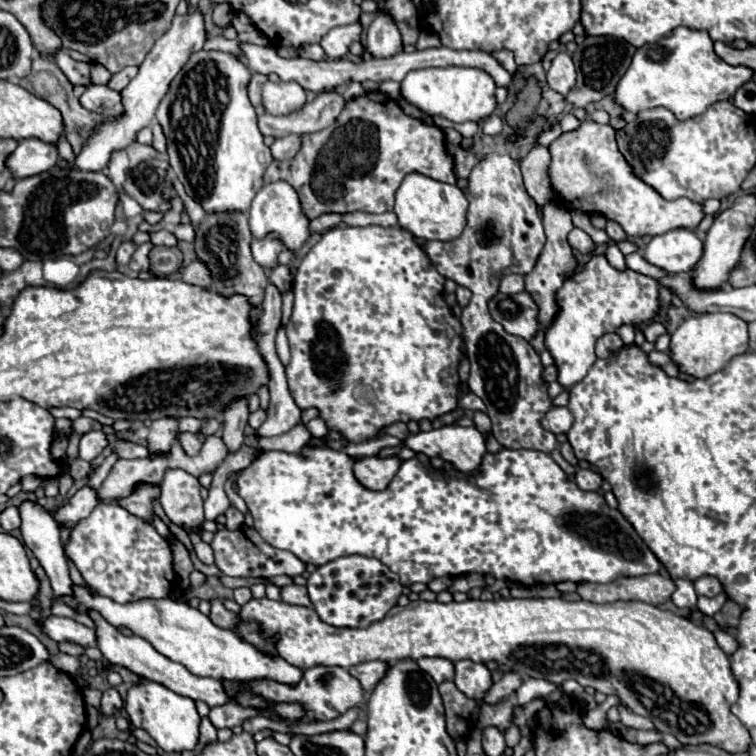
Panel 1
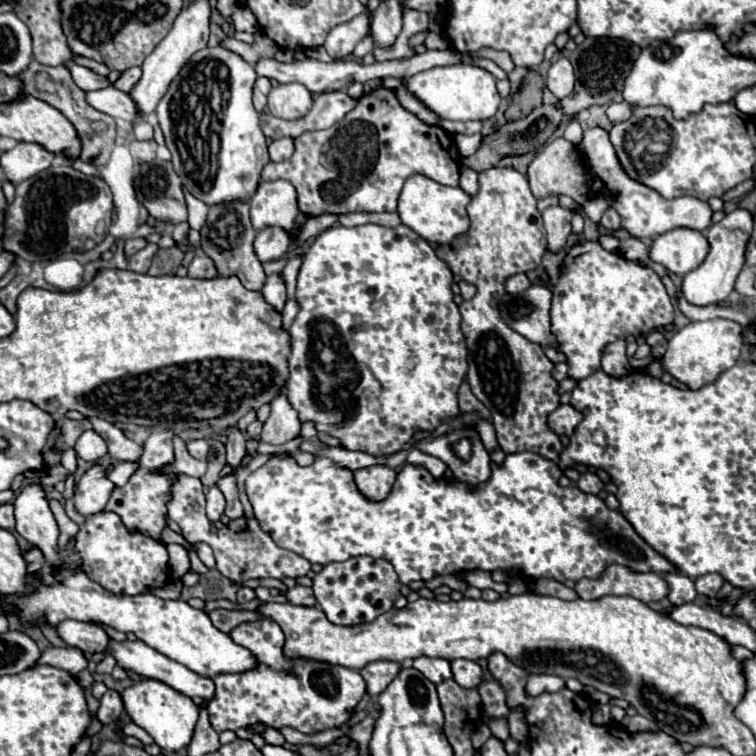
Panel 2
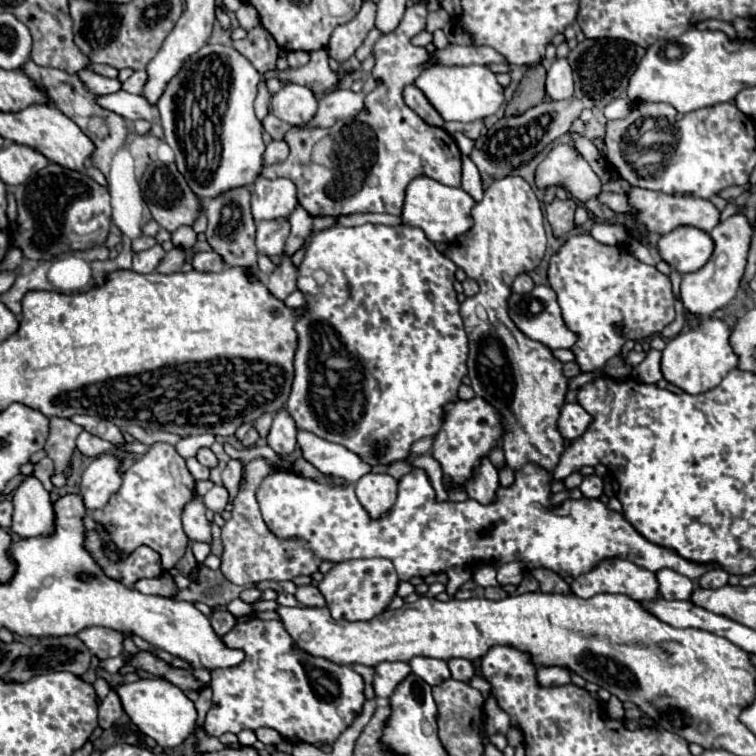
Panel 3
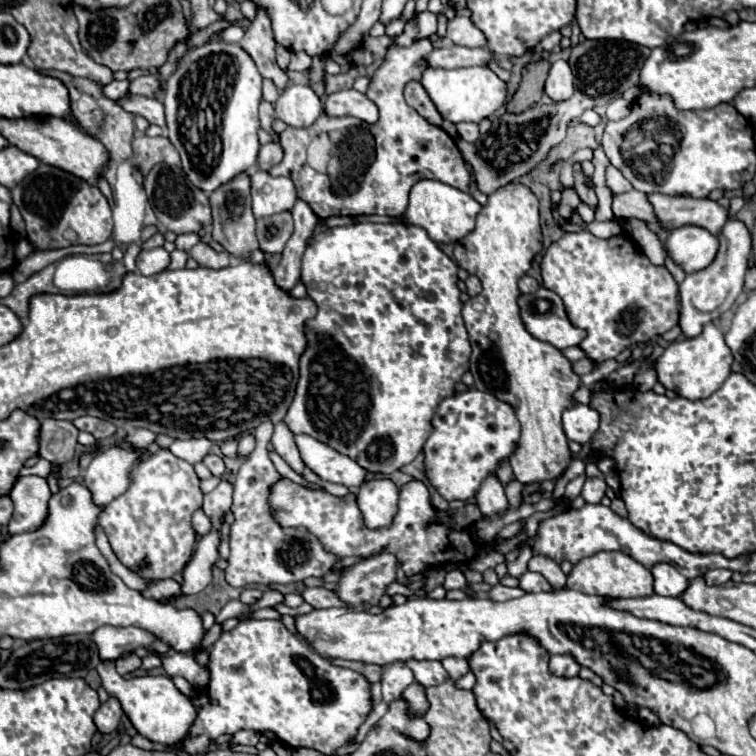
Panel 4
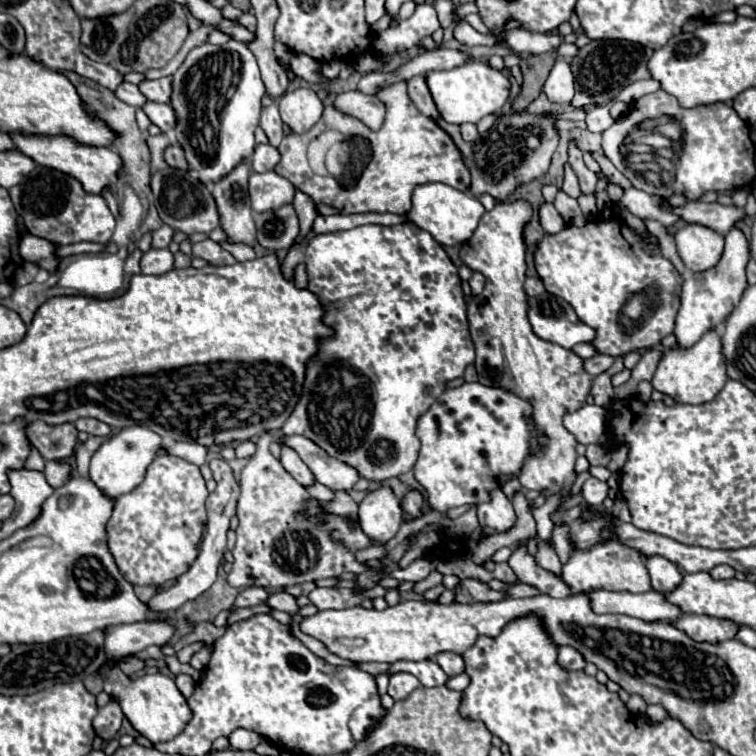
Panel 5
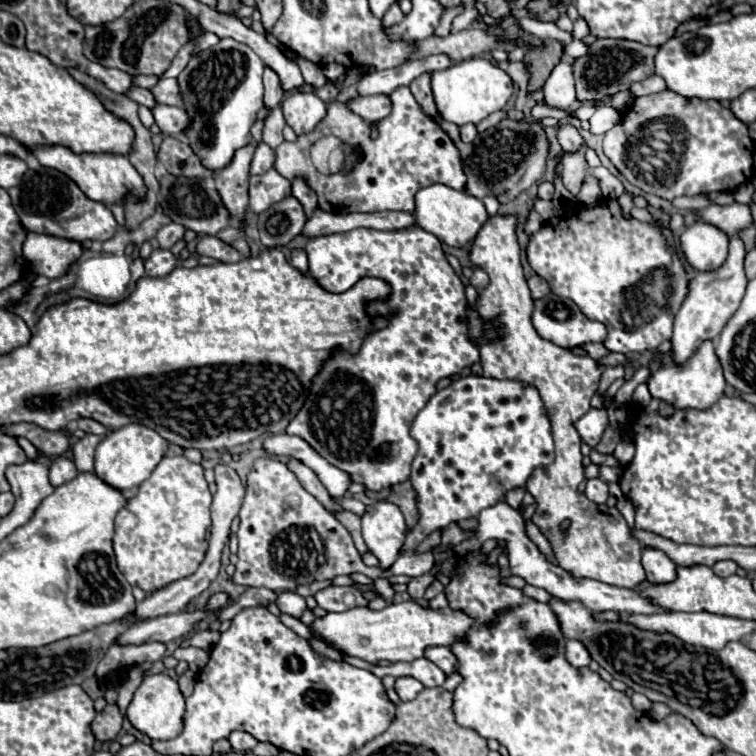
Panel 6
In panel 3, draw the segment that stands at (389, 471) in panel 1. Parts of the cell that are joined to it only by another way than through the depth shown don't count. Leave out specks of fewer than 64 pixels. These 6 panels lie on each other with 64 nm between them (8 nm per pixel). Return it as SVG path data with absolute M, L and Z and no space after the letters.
M368 472L356 482L356 496L370 516L378 516L378 512L386 512L386 508L394 504L396 488L398 480L394 480L390 474Z

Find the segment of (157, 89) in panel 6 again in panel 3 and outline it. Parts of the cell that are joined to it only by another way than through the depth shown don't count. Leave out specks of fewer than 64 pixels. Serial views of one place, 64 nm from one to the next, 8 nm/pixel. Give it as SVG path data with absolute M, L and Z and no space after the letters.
M136 70L128 80L122 82L122 90L130 92L130 94L140 94L144 82L146 82L146 72L144 70Z

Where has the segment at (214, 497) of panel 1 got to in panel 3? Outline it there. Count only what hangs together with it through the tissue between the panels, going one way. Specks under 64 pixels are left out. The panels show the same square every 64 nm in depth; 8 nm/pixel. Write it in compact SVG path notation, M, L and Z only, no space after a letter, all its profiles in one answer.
M214 486L206 492L204 496L204 502L206 502L206 508L212 510L214 514L222 514L224 508L226 508L226 502L228 502L228 492L226 488L222 486Z

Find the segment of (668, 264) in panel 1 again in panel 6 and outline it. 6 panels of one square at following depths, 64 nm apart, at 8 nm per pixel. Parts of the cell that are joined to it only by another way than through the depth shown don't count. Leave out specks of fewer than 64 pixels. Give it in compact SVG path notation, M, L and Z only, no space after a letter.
M696 222L680 234L680 248L692 268L714 270L726 260L728 236L712 224Z

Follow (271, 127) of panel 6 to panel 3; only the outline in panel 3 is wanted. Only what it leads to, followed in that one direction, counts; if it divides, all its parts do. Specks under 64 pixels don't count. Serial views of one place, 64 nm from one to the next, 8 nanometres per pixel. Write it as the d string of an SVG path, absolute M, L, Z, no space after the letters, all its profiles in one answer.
M260 80L260 84L258 84L258 96L256 96L256 100L254 100L256 116L258 116L260 120L266 118L266 114L268 114L268 104L270 104L270 92L268 92L268 88L266 88L266 82Z

